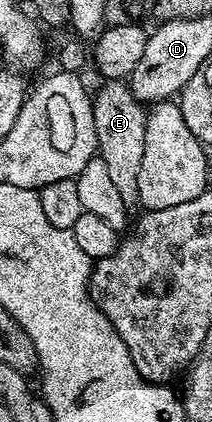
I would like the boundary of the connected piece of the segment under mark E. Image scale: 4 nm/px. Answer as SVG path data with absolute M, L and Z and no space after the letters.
M105 80L98 91L93 94L93 115L94 127L96 127L96 137L98 143L98 155L102 158L108 168L113 184L116 186L120 197L128 211L134 211L134 208L141 206L139 199L139 175L140 166L144 157L144 135L146 134L146 111L143 104L136 100L132 95L129 84L125 80L111 81Z

